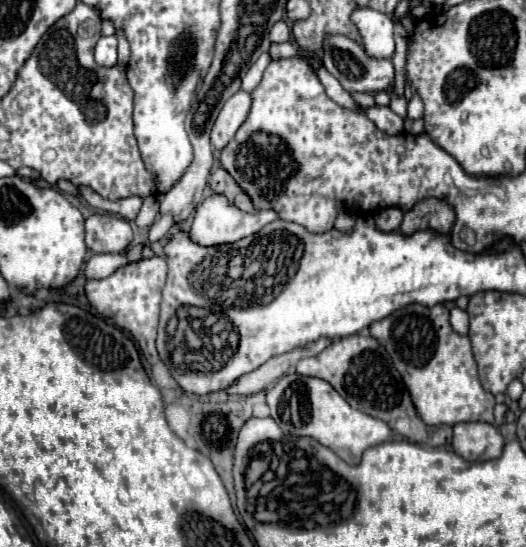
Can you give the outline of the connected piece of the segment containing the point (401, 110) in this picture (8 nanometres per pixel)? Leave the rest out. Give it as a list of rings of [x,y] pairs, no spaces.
[[[394,86],[388,88],[388,96],[390,96],[390,108],[398,114],[398,116],[406,116],[406,98],[398,96],[394,92]]]

